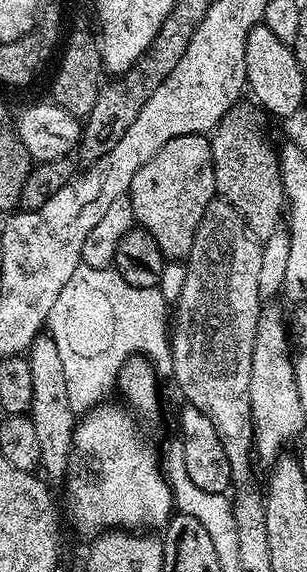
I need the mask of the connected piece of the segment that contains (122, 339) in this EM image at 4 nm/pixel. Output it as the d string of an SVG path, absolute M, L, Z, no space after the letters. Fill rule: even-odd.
M83 263L70 275L62 287L54 307L50 307L47 332L62 355L62 368L66 371L66 388L70 391L70 403L77 411L95 409L105 400L111 389L117 388L120 368L128 358L143 355L152 362L157 374L172 372L172 347L170 344L170 301L160 294L159 288L130 287L115 268L95 269Z

